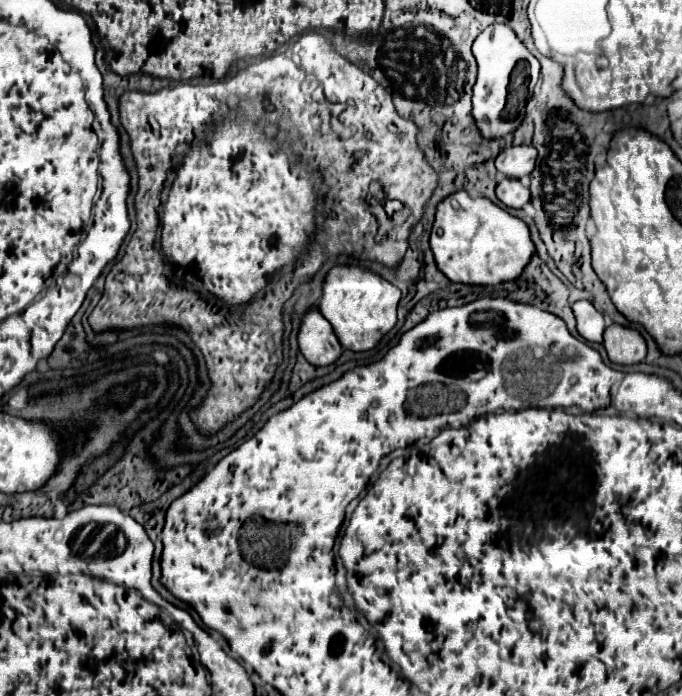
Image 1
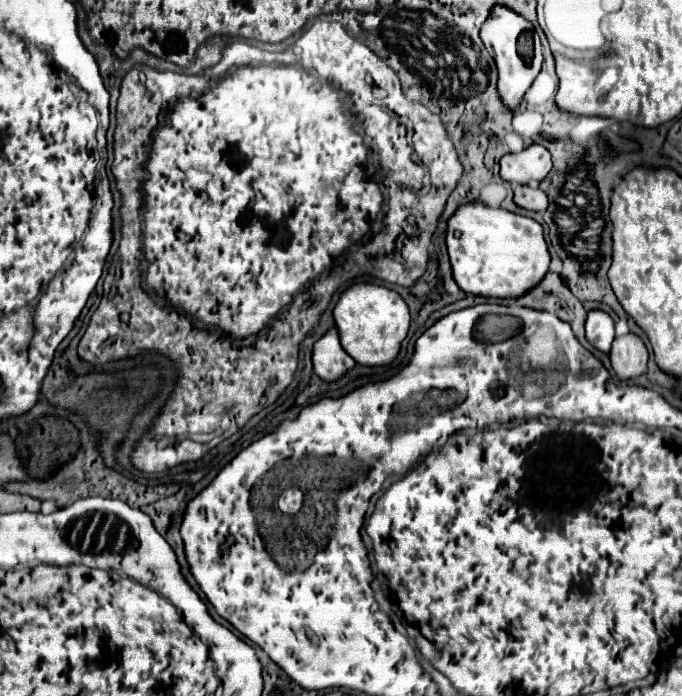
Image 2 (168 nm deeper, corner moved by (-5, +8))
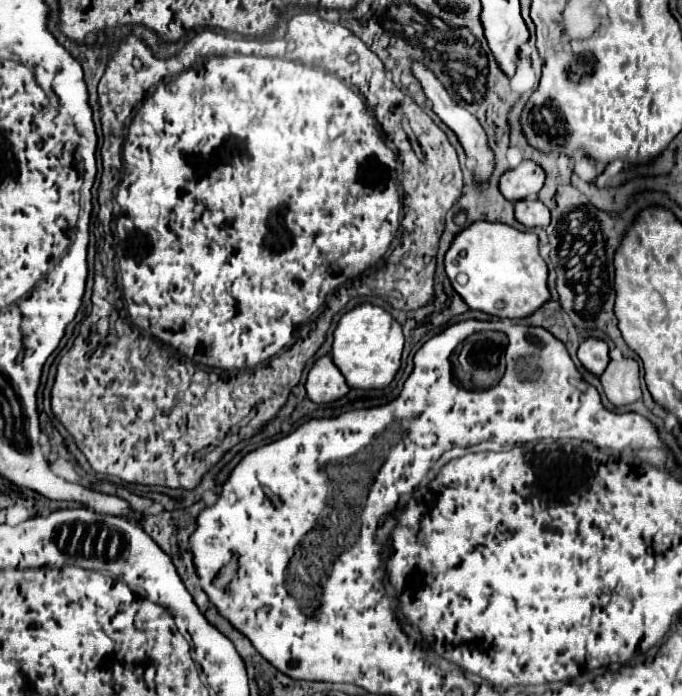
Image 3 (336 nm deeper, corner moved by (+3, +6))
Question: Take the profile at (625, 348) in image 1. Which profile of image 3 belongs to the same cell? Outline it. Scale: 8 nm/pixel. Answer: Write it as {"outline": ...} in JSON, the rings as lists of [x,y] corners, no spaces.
{"outline":[[[631,358],[611,360],[599,380],[607,400],[617,408],[641,400],[639,366]]]}

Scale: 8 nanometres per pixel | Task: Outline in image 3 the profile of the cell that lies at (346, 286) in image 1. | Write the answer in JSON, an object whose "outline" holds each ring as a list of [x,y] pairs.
{"outline":[[[359,304],[347,312],[335,330],[331,358],[335,366],[345,374],[351,388],[357,390],[383,390],[387,388],[399,366],[403,352],[403,332],[401,326],[383,308],[373,304]]]}

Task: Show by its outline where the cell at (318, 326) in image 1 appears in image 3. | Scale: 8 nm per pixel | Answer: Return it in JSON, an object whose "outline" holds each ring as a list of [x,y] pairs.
{"outline":[[[323,356],[313,364],[305,388],[307,398],[315,404],[335,402],[349,392],[349,386],[345,384],[345,378],[333,364],[331,356]]]}

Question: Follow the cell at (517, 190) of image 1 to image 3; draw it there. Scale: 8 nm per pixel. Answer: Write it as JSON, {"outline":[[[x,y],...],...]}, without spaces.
{"outline":[[[525,198],[525,200],[519,200],[515,204],[515,218],[527,228],[535,228],[535,226],[545,228],[545,226],[549,226],[551,214],[543,202]]]}

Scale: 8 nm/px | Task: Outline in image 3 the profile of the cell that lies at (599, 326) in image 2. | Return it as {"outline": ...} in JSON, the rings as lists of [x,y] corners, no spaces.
{"outline":[[[587,338],[581,342],[577,358],[587,372],[591,372],[593,376],[601,376],[609,364],[609,348],[599,338]]]}

